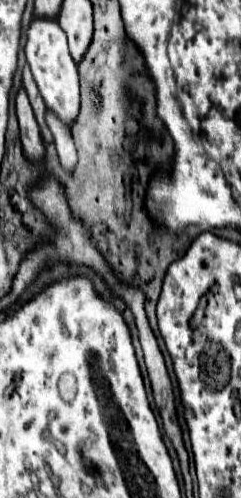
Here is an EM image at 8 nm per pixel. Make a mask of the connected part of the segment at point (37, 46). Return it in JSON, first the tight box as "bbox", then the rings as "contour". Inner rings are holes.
{"bbox":[25,17,79,125],"contour":[[[33,17],[27,29],[25,57],[31,67],[33,79],[45,99],[49,111],[59,115],[59,119],[67,125],[67,119],[75,119],[75,111],[79,111],[79,75],[77,65],[67,47],[67,35],[57,23],[57,19]]]}

